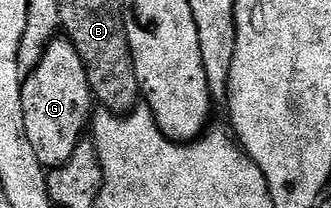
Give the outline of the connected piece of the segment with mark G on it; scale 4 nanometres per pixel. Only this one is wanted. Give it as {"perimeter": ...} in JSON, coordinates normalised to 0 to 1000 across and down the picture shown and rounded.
{"perimeter":[[[163,188],[136,236],[124,293],[73,375],[63,418],[69,591],[82,591],[82,668],[118,745],[139,817],[178,813],[227,745],[227,707],[260,654],[287,524],[287,471],[251,284],[205,188]]]}

